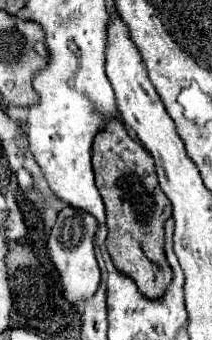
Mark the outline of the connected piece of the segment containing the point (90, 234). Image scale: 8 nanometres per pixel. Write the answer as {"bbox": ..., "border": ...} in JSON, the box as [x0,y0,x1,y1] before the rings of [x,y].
{"bbox":[47,207,101,307],"border":[[[65,207],[57,215],[57,221],[47,235],[47,257],[53,261],[55,269],[59,271],[63,297],[73,307],[79,307],[81,303],[91,299],[101,281],[101,271],[99,271],[95,251],[93,251],[95,227],[97,227],[97,221],[93,221],[93,217],[89,213],[77,211],[73,207]]]}

